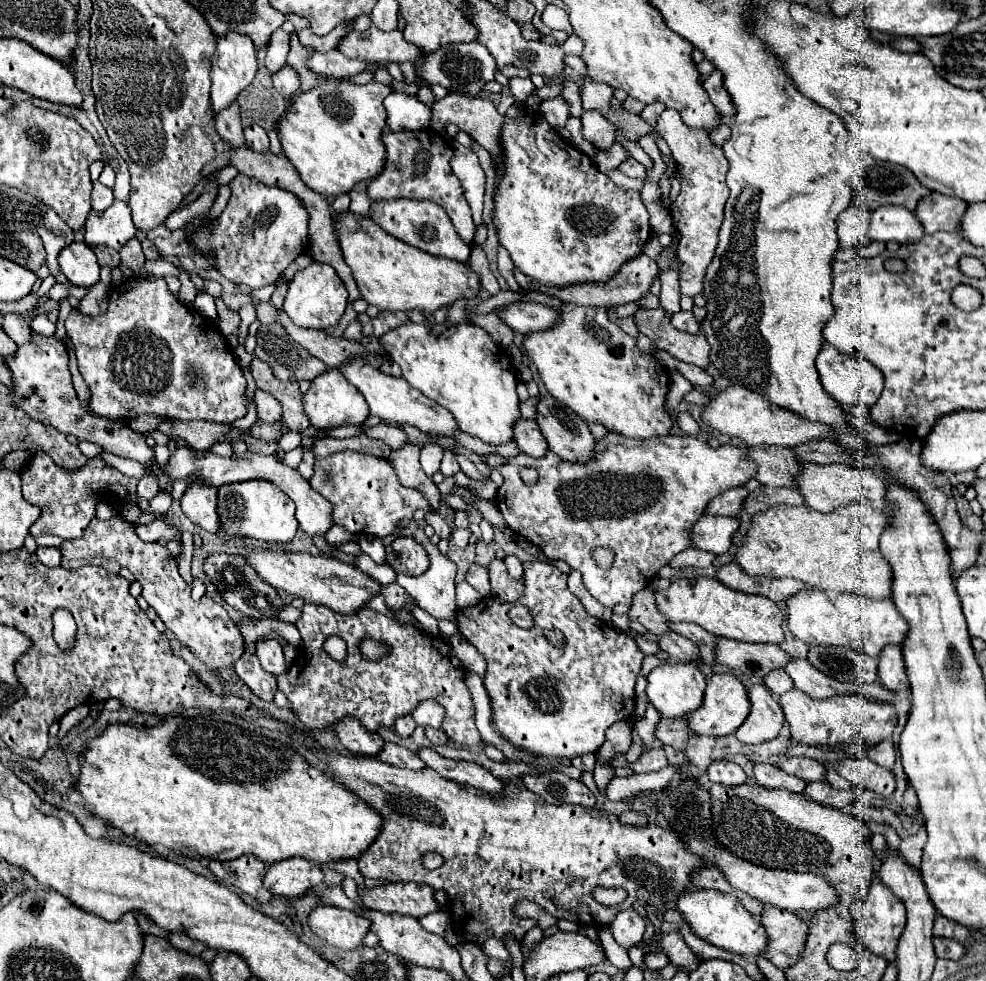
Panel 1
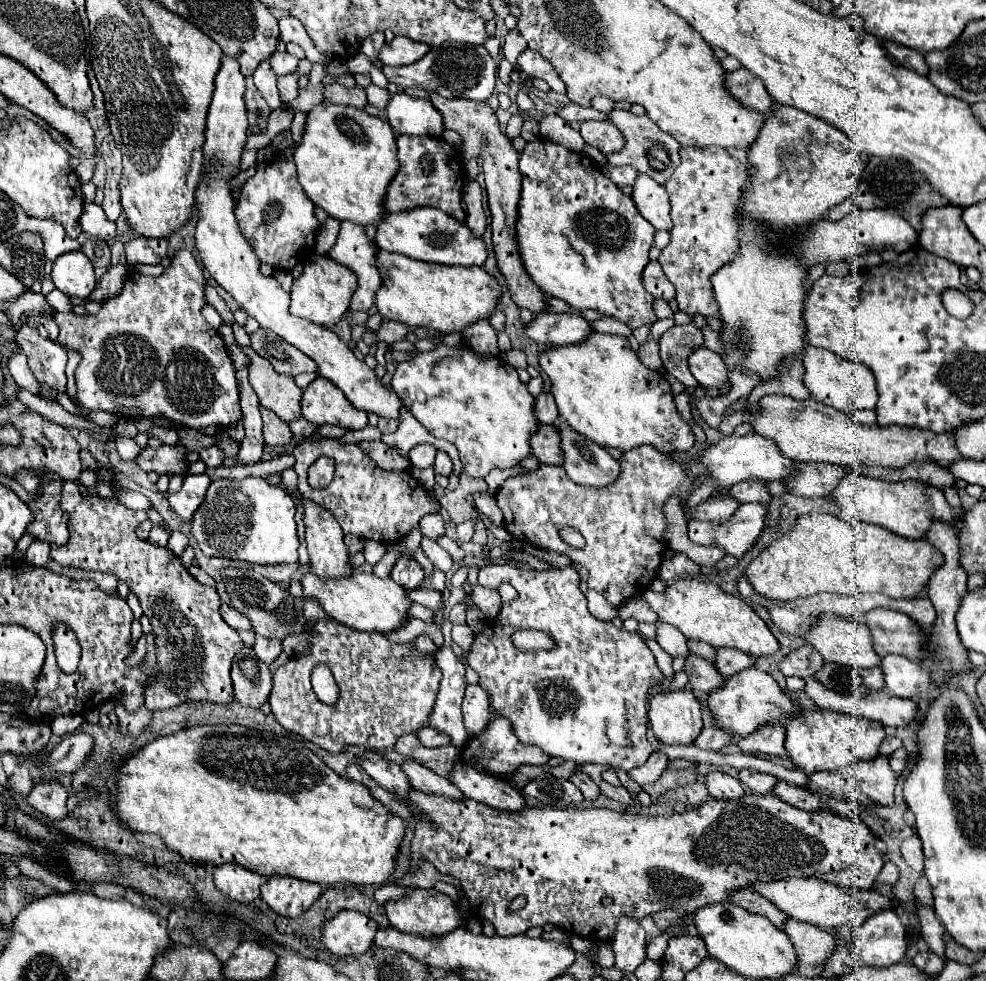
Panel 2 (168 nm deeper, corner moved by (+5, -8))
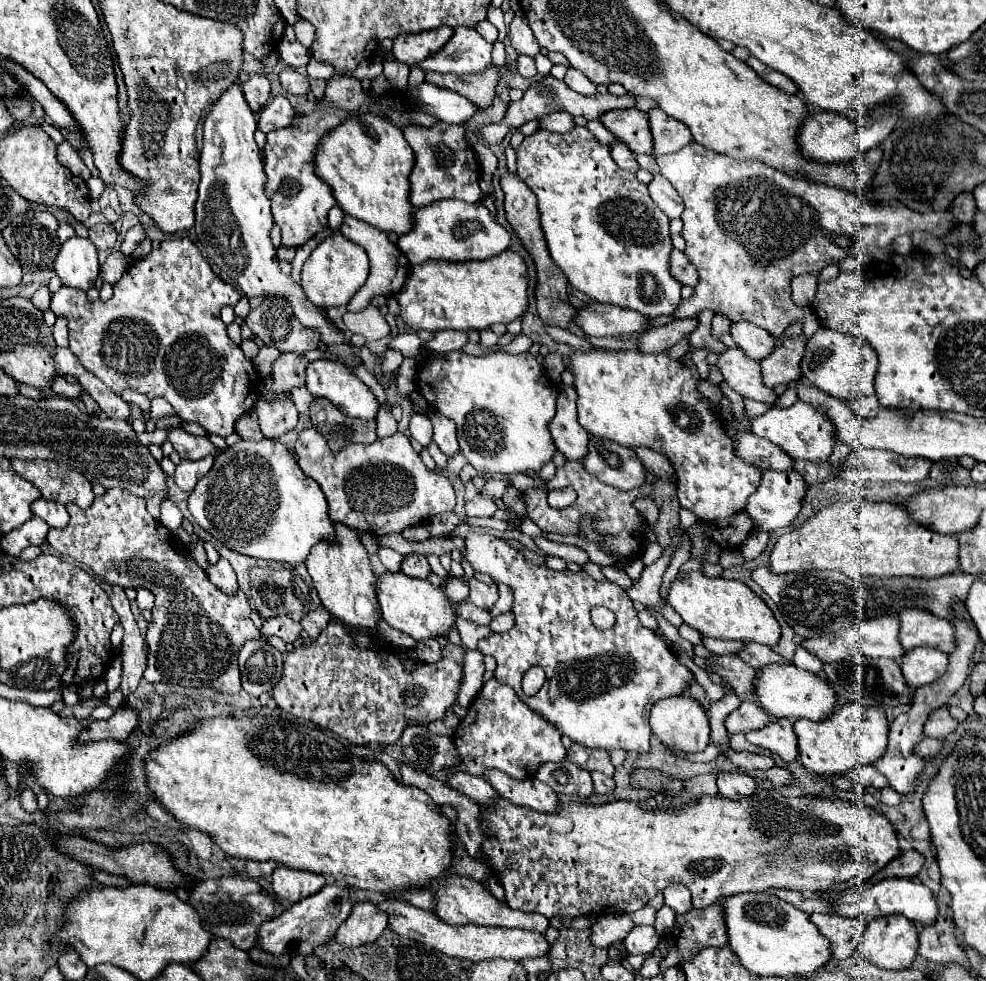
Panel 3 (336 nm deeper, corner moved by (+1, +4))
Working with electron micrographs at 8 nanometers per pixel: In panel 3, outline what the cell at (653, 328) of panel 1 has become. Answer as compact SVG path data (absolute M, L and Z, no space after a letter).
M737 347L725 349L719 355L715 365L719 367L721 375L725 377L725 383L733 391L737 391L741 397L755 399L755 401L761 401L767 405L773 405L777 401L773 391L769 387L763 387L759 363L753 359L747 359L741 349L737 349Z

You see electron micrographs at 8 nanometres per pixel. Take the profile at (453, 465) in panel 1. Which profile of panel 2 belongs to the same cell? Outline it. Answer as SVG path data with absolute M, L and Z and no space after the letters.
M437 451L437 457L435 457L435 463L433 463L433 469L435 469L435 473L439 473L439 475L451 475L451 471L453 471L451 457L449 457L445 451Z

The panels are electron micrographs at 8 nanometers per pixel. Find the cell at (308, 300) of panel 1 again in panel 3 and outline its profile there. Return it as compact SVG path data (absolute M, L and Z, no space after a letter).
M333 233L319 247L315 247L309 259L305 261L301 271L301 287L305 297L313 305L321 309L339 307L351 301L357 289L367 281L367 275L369 275L369 259L363 247L345 239L341 233Z

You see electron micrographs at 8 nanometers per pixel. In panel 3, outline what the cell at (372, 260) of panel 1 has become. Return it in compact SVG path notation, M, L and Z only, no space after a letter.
M503 251L483 261L427 261L413 265L395 299L401 305L401 319L413 329L489 329L495 323L509 323L527 309L527 267L521 255Z

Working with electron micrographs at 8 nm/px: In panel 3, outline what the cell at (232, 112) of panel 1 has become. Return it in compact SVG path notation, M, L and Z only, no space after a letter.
M143 225L131 227L131 229L125 233L125 239L123 239L123 243L121 243L121 251L123 251L125 255L131 255L131 253L135 251L135 247L137 247L145 237L147 237L147 235L145 235Z

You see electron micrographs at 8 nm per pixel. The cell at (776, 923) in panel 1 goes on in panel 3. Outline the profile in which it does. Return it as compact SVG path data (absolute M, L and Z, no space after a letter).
M813 913L809 919L815 923L819 933L831 941L831 953L833 953L835 961L851 955L851 951L861 943L861 937L863 937L863 931L867 925L865 917L845 919L835 913L831 913L831 915Z

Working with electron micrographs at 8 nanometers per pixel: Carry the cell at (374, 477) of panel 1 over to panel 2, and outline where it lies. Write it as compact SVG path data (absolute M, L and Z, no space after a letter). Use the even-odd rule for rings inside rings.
M325 437L319 441L305 439L295 445L293 457L293 469L299 475L301 495L327 509L341 523L343 533L351 533L361 539L371 539L389 545L401 541L411 529L419 527L421 517L441 511L437 497L425 491L417 479L409 477L407 471L387 471L377 467L353 443L345 445L333 437ZM321 455L329 455L335 461L335 477L327 487L315 489L307 483L307 469Z

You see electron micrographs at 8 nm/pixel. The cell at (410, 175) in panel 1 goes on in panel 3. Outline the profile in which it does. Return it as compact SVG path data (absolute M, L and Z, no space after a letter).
M437 121L433 127L407 125L403 133L415 153L415 165L409 175L409 201L415 209L441 199L463 199L467 203L477 203L481 199L481 169L473 149L463 139L465 125L447 125L443 121Z

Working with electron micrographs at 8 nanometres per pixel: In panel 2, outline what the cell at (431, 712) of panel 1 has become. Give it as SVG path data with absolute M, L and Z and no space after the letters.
M449 647L439 649L437 665L443 671L443 679L441 679L441 691L437 695L435 711L431 713L427 725L451 735L451 743L461 749L463 743L467 743L469 739L469 733L463 727L463 711L461 711L461 703L465 697L465 683L467 683L465 665L455 657L453 649Z

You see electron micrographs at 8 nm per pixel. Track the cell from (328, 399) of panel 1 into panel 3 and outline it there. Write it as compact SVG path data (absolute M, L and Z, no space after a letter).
M319 359L319 361L313 361L307 365L307 389L313 397L329 399L331 403L335 403L335 407L339 407L339 411L343 411L345 415L357 417L357 419L375 419L375 415L379 411L379 403L373 397L373 393L369 391L369 387L361 379L351 375L351 371L347 371L347 367L343 367L337 361L331 361L331 359Z

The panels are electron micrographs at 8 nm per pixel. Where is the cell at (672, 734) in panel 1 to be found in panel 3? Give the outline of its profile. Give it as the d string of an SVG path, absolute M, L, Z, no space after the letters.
M743 701L739 705L739 709L735 709L733 713L727 715L725 729L727 729L729 735L747 733L747 731L753 731L753 729L761 729L761 727L765 727L771 721L775 721L775 719L769 717L757 703Z

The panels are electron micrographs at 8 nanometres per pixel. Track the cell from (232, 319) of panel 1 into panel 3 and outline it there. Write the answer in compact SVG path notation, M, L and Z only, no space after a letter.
M281 353L277 361L271 365L271 377L273 377L273 391L279 393L291 393L297 387L305 385L305 367L307 359L303 355L295 353Z

